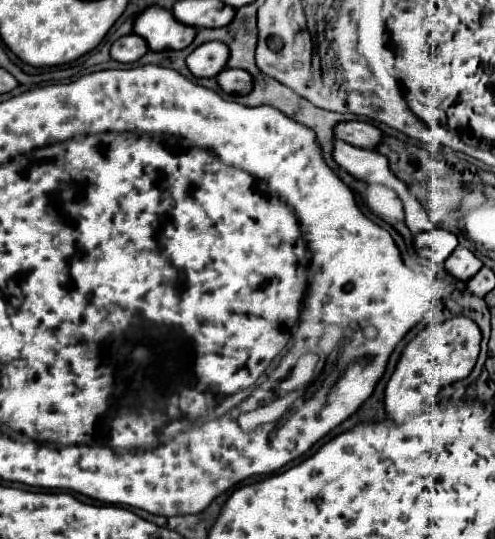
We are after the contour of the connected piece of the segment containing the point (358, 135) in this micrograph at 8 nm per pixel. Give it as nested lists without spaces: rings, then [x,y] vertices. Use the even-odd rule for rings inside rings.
[[[352,120],[352,122],[336,124],[334,138],[344,140],[344,142],[354,144],[354,146],[360,146],[360,148],[376,148],[380,138],[382,138],[382,132],[370,122]]]

